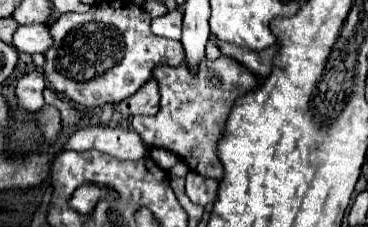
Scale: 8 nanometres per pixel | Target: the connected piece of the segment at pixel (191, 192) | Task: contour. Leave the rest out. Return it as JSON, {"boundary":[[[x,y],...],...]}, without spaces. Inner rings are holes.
{"boundary":[[[188,172],[186,174],[186,196],[197,205],[205,207],[209,202],[217,198],[218,180],[202,178],[200,174]]]}

